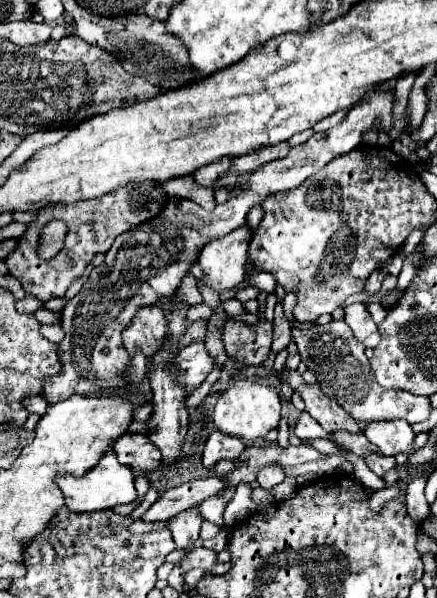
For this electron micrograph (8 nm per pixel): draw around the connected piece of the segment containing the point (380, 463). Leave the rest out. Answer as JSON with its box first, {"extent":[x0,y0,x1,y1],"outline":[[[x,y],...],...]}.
{"extent":[365,453,395,477],"outline":[[[371,453],[371,455],[365,457],[365,463],[373,473],[383,477],[385,471],[395,467],[395,457],[387,457],[387,455],[381,455],[381,453]]]}

